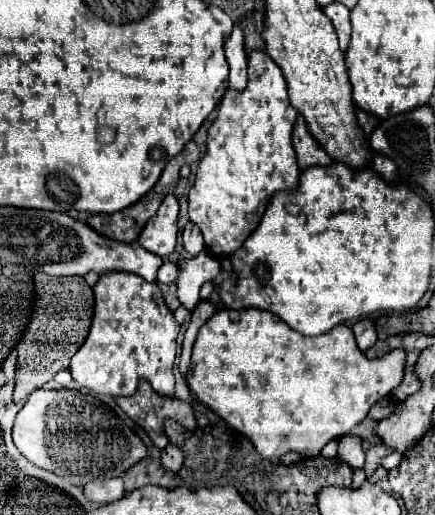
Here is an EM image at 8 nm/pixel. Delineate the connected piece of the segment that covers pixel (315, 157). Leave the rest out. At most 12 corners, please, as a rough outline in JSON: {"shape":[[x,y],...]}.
{"shape":[[303,116],[293,128],[293,148],[303,170],[333,158],[307,132]]}

